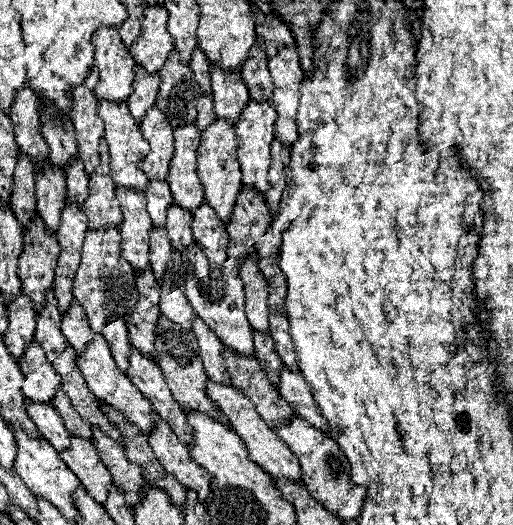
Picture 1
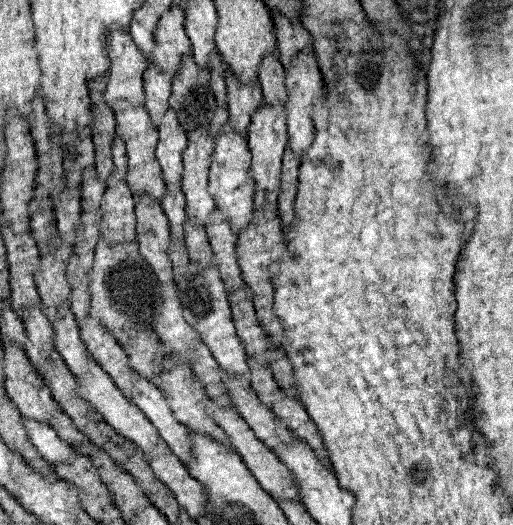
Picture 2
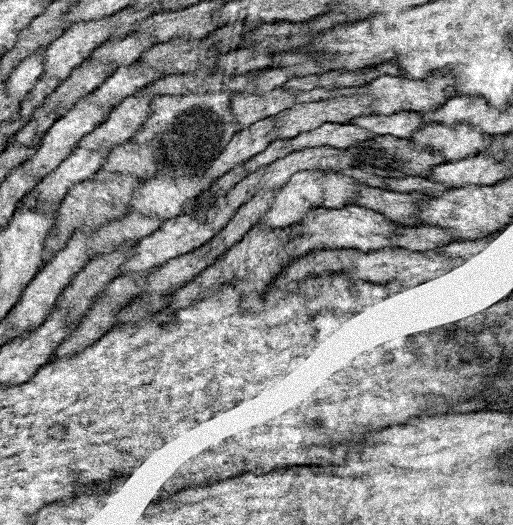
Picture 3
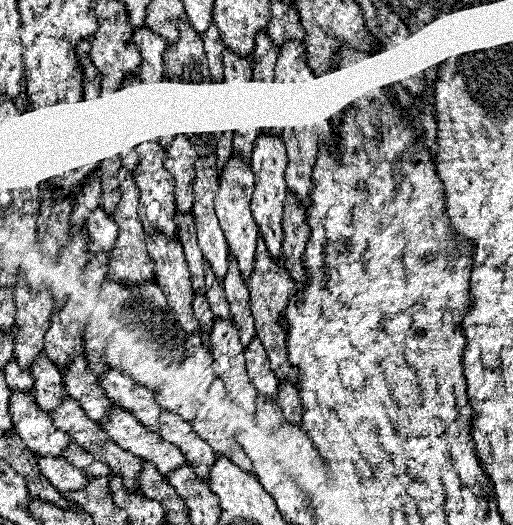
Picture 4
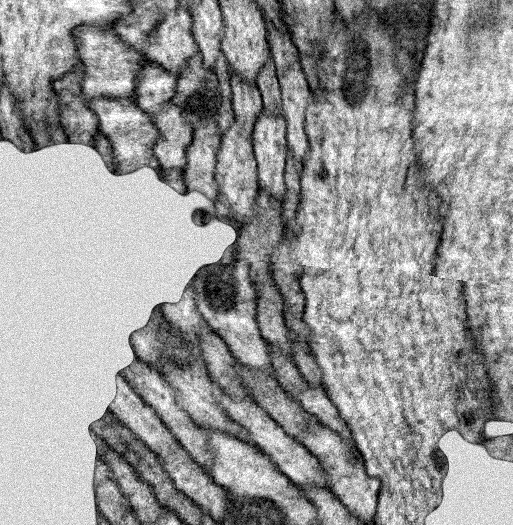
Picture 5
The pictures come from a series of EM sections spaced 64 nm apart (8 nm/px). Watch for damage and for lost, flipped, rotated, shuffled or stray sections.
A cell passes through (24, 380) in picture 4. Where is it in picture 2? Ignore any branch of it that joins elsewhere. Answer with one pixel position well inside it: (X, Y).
(13, 331)

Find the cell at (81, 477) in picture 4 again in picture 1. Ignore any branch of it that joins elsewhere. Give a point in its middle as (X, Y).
(50, 426)

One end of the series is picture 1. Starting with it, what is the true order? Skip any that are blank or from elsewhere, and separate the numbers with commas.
1, 5, 2, 3, 4

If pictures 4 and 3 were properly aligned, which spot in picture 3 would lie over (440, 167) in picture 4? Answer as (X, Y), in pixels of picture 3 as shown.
(416, 420)

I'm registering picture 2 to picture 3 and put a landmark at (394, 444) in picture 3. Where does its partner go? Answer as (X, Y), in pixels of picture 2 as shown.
(448, 172)

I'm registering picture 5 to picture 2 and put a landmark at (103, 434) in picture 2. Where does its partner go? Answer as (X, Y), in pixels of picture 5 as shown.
(122, 440)

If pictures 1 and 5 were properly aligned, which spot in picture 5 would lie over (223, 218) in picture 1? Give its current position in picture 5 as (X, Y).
(239, 209)

